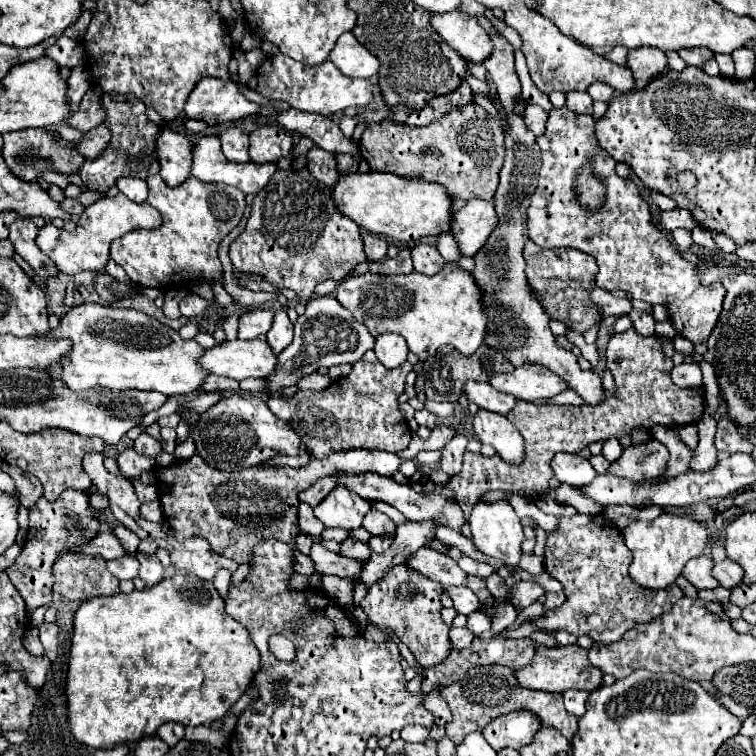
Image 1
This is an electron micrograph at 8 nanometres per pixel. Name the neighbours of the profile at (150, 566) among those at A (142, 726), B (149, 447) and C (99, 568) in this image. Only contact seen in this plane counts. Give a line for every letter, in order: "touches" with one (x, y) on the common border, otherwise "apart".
A: touches (156, 583)
B: apart
C: apart

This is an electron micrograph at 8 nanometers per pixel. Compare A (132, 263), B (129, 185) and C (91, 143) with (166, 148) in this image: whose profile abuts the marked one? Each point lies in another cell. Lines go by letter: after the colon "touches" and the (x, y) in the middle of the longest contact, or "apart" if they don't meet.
A: touches (170, 185)
B: apart
C: apart

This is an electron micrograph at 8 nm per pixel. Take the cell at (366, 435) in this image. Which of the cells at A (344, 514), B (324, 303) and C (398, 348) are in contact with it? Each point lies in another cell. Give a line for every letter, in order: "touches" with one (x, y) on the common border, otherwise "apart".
A: apart
B: touches (362, 355)
C: touches (383, 363)

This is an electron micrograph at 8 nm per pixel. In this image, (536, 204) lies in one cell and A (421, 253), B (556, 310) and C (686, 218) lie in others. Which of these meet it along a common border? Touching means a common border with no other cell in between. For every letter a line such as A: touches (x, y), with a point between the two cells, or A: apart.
A: apart
B: touches (570, 247)
C: touches (664, 229)

